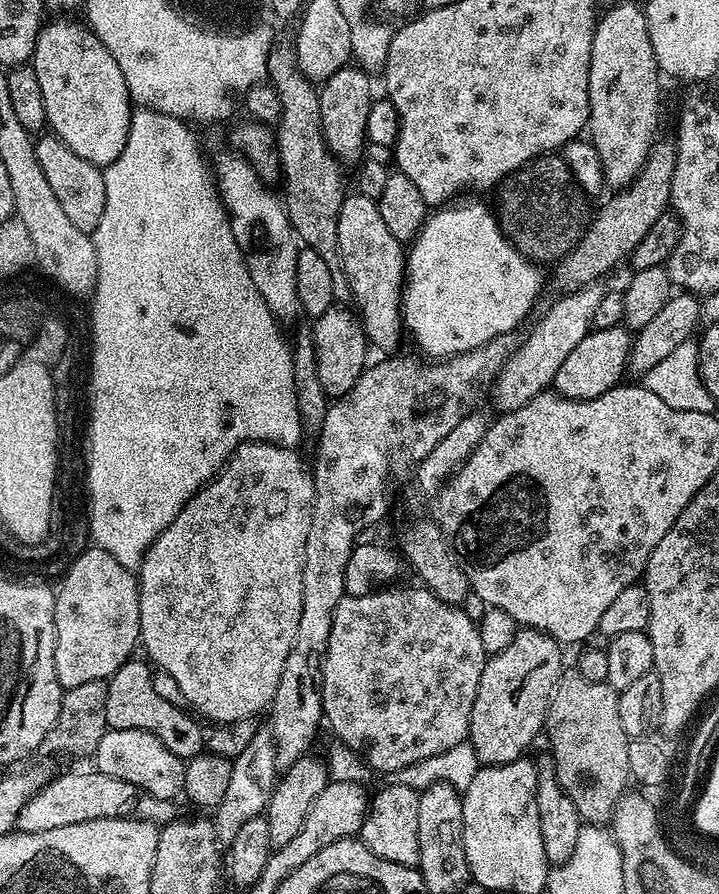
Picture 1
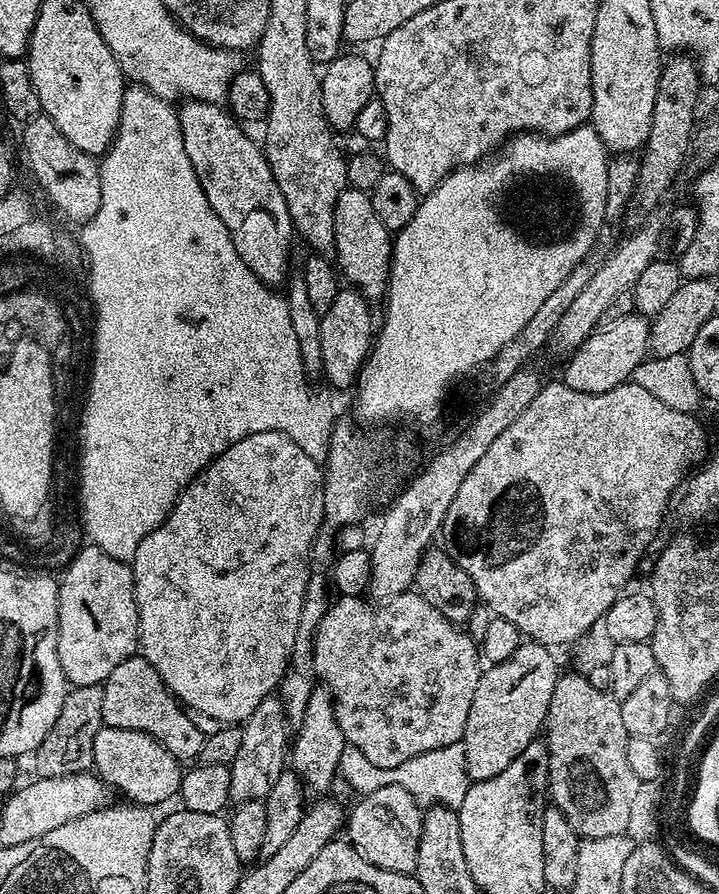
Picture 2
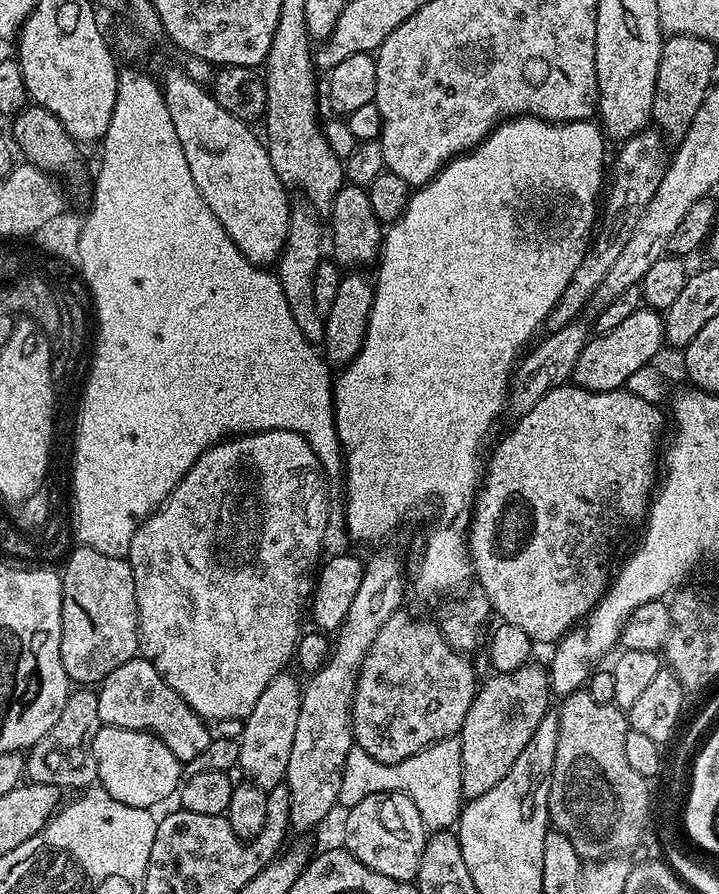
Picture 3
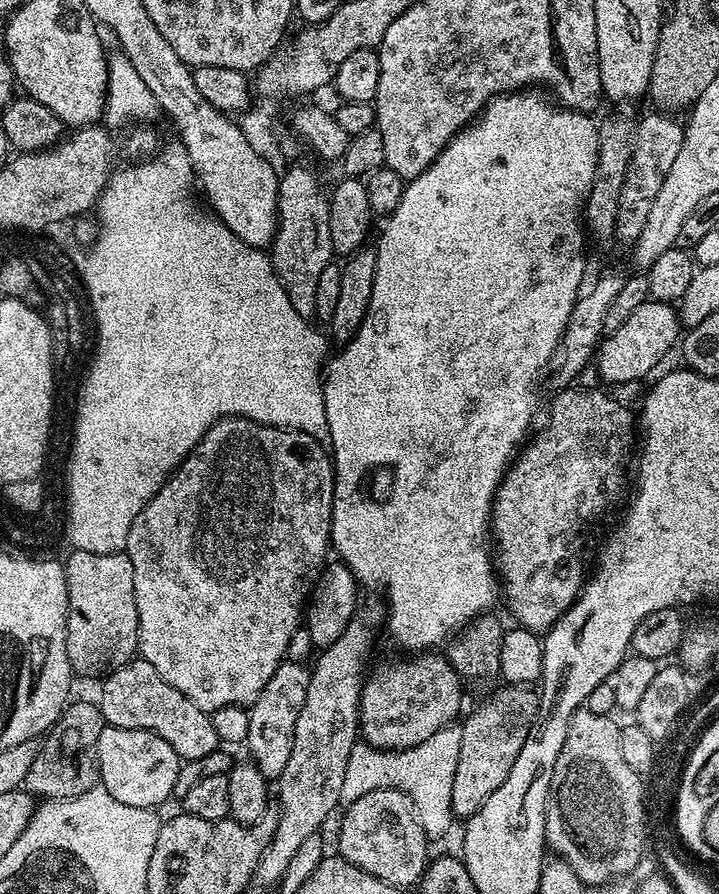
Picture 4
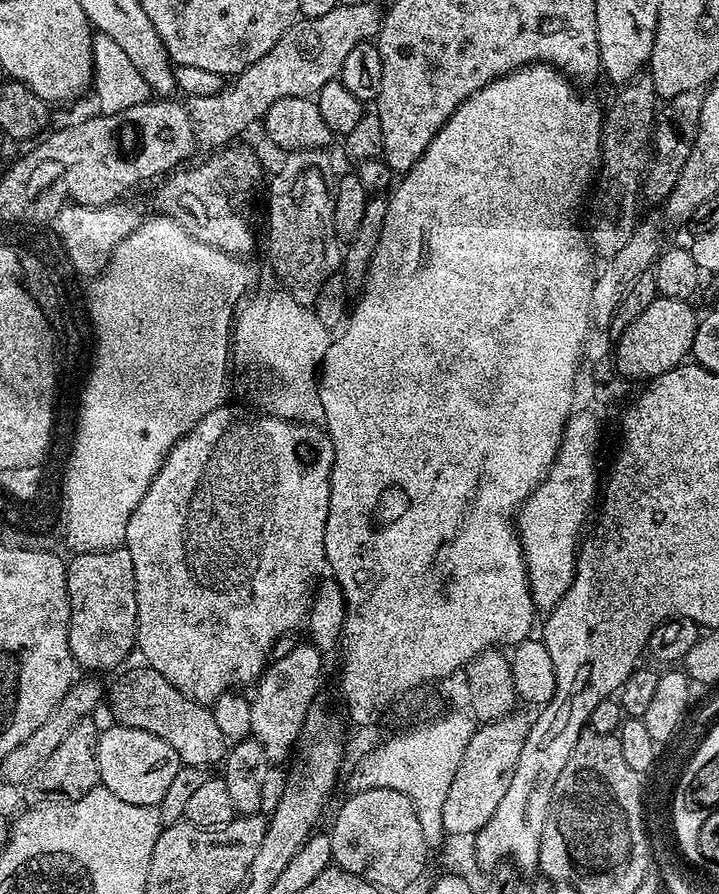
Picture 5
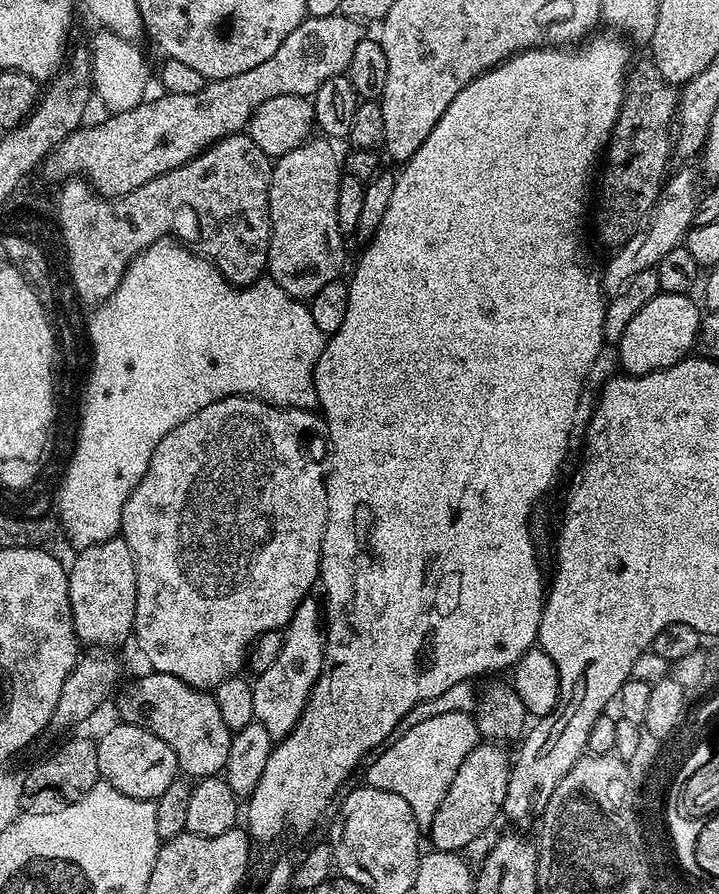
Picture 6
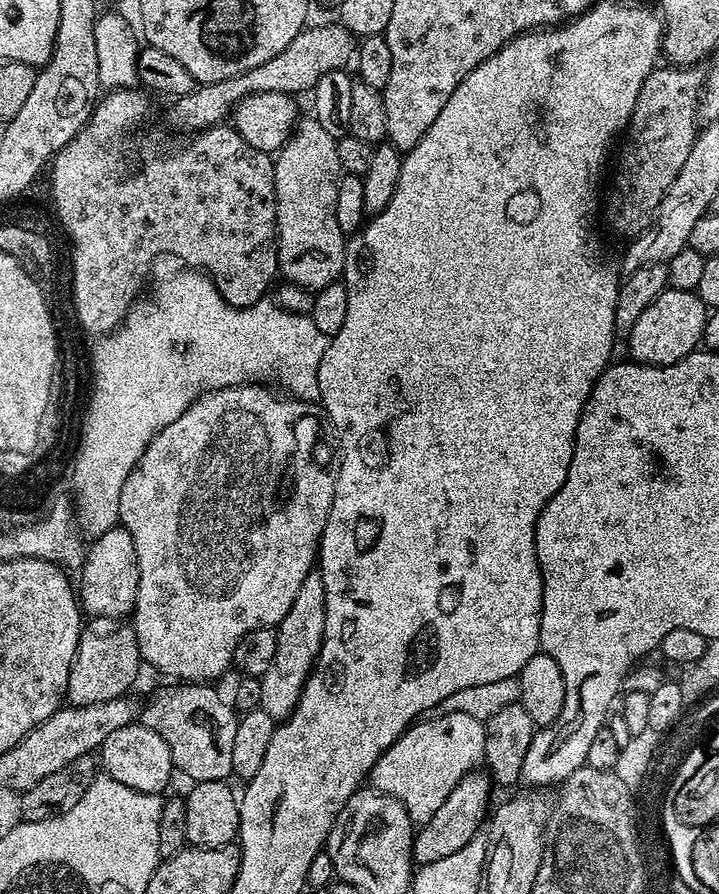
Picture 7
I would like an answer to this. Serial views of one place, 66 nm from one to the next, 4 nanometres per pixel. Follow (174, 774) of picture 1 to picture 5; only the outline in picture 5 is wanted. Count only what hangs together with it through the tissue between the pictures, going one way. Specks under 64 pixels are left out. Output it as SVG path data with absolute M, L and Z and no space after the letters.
M113 723L111 727L105 732L103 729L96 738L100 784L110 790L114 798L122 798L122 802L157 807L162 802L162 794L166 794L166 789L174 779L174 774L178 774L182 767L178 754L174 754L174 749L166 746L162 738L146 730L134 730L118 723Z

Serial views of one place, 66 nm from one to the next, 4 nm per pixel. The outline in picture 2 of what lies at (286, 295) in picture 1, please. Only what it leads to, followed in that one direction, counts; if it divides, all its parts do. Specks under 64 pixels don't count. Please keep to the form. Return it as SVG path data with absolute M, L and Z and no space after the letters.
M186 100L179 105L178 115L182 126L182 146L186 146L190 166L194 166L194 174L206 194L206 202L210 202L214 214L222 218L222 226L226 226L234 242L234 250L238 250L238 258L242 258L242 262L250 266L252 273L263 284L283 285L289 275L288 251L292 248L294 231L290 212L286 206L286 198L283 197L282 191L274 180L274 174L271 173L267 158L264 156L263 147L257 141L255 144L243 132L245 129L241 121L237 120L227 107L220 104L211 104L205 100Z

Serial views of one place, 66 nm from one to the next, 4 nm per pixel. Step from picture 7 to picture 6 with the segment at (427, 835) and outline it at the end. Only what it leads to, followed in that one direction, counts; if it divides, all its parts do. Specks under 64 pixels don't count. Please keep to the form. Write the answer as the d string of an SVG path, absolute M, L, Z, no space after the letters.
M480 742L466 754L462 766L458 766L458 774L454 774L454 782L450 782L450 790L446 790L446 798L442 798L442 806L434 810L432 823L427 825L426 836L432 839L437 853L460 854L468 848L492 823L496 815L501 815L508 779L512 773L512 760L507 747L496 742Z

